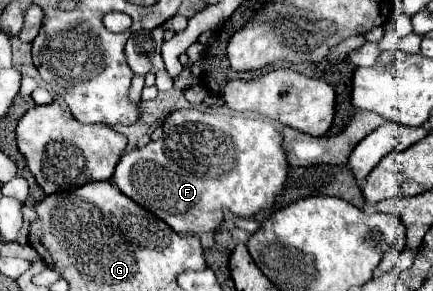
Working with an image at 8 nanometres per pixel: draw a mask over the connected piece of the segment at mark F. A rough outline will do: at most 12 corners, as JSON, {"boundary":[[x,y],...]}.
{"boundary":[[178,109],[112,183],[176,233],[254,217],[288,179],[282,131]]}

